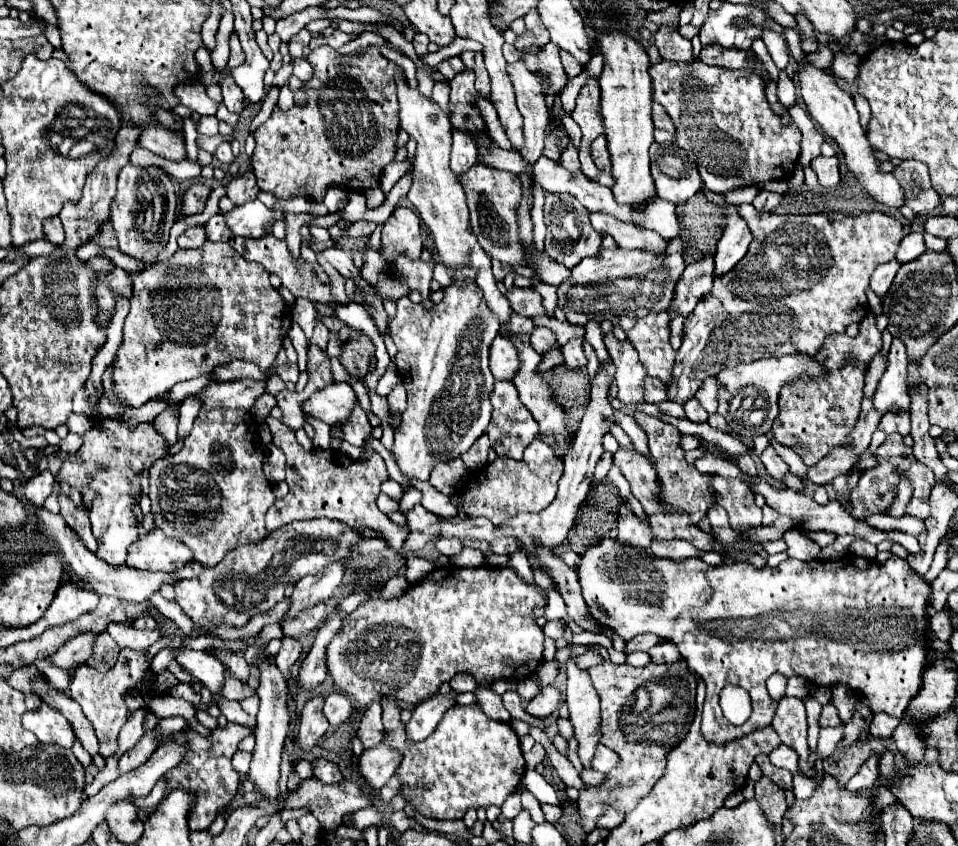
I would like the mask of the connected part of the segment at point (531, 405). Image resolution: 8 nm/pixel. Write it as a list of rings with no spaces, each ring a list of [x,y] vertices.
[[[510,337],[510,341],[516,345],[522,363],[520,371],[514,377],[514,385],[520,393],[520,401],[534,415],[536,423],[540,425],[540,433],[552,431],[556,435],[556,443],[560,443],[562,449],[570,451],[572,445],[566,443],[566,413],[554,401],[552,391],[544,381],[544,377],[536,373],[536,367],[542,357],[530,345],[524,345],[518,337]]]

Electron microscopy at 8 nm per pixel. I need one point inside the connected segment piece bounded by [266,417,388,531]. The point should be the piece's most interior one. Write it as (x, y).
(323, 483)

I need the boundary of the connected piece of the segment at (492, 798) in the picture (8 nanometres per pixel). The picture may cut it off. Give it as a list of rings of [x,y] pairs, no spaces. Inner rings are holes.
[[[384,701],[382,709],[384,709],[382,723],[388,731],[388,735],[384,737],[384,743],[396,747],[404,755],[404,759],[396,771],[396,775],[404,783],[402,795],[420,813],[424,813],[428,817],[438,817],[438,819],[462,819],[468,809],[480,809],[480,807],[486,809],[490,805],[500,807],[506,801],[506,797],[516,791],[516,785],[520,783],[520,779],[526,771],[526,763],[522,757],[520,741],[508,723],[488,719],[478,705],[456,705],[456,707],[448,709],[448,713],[444,713],[444,717],[440,719],[440,725],[428,739],[410,745],[406,741],[404,723],[400,721],[400,709],[392,701]]]

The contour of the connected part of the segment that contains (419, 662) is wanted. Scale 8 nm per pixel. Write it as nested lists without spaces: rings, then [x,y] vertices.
[[[446,565],[446,567],[440,567],[432,573],[428,573],[424,579],[420,579],[418,583],[410,585],[410,589],[400,595],[398,599],[368,599],[364,601],[356,611],[352,611],[350,615],[344,617],[344,625],[340,627],[340,633],[336,633],[336,637],[328,643],[328,649],[326,649],[326,667],[328,667],[328,673],[332,675],[336,687],[346,693],[350,699],[354,699],[360,707],[364,707],[364,699],[360,699],[358,695],[358,687],[362,691],[362,697],[364,697],[364,685],[368,683],[376,695],[380,697],[392,697],[392,699],[400,699],[404,703],[410,703],[410,705],[418,705],[420,701],[426,701],[430,695],[436,695],[440,685],[442,683],[448,683],[454,675],[458,673],[466,673],[466,675],[472,675],[474,681],[478,685],[492,685],[494,681],[498,679],[514,679],[514,681],[520,681],[524,677],[530,677],[536,673],[536,669],[540,667],[542,663],[542,651],[544,651],[544,633],[542,629],[536,625],[536,619],[532,615],[534,607],[544,607],[548,601],[546,601],[546,593],[536,587],[536,585],[528,585],[526,581],[522,581],[522,577],[518,577],[518,573],[510,567],[468,567],[468,569],[462,569],[462,567],[454,567],[454,565]]]

